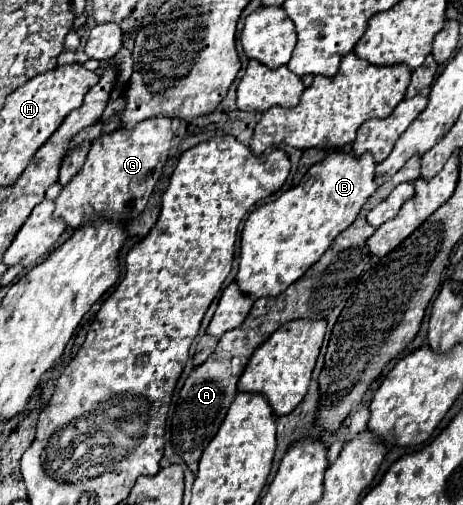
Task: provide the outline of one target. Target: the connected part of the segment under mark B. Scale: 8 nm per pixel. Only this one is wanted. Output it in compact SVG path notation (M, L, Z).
M334 151L324 161L312 165L298 185L284 191L276 201L266 203L256 211L252 211L242 229L240 265L236 275L236 283L242 289L242 293L250 295L252 299L266 295L280 295L290 283L300 279L306 273L306 269L324 255L324 251L334 241L334 237L352 225L360 207L376 191L378 185L374 183L374 167L376 161L368 153L356 157L354 153Z

